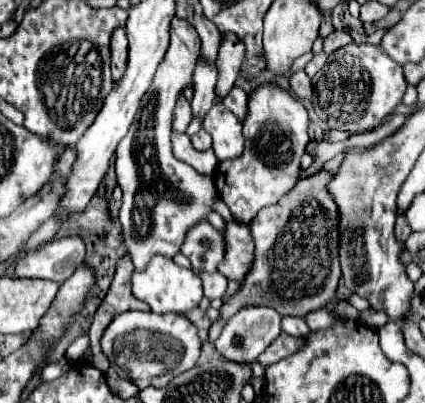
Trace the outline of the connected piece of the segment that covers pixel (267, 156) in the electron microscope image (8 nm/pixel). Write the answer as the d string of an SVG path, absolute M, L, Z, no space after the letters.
M262 85L250 95L250 117L246 117L246 125L244 125L244 139L246 139L244 155L234 161L220 161L220 165L214 173L214 183L216 183L218 195L222 199L222 191L224 191L224 203L230 207L236 221L248 225L260 209L276 205L296 185L298 175L302 171L300 157L310 141L306 129L308 129L308 113L302 107L302 103L298 99L294 99L288 91L284 91L276 85Z

